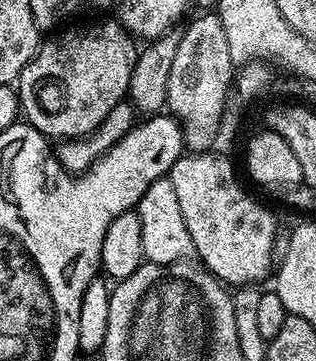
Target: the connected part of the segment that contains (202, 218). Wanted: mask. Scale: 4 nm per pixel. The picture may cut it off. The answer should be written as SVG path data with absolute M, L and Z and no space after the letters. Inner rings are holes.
M213 150L184 153L172 165L168 176L176 188L176 201L180 204L180 213L188 225L188 233L192 233L194 255L202 258L199 259L201 266L211 275L231 288L261 284L261 279L271 278L276 263L274 246L278 243L278 219L238 184L238 175L234 172L233 165L224 156L214 154Z

